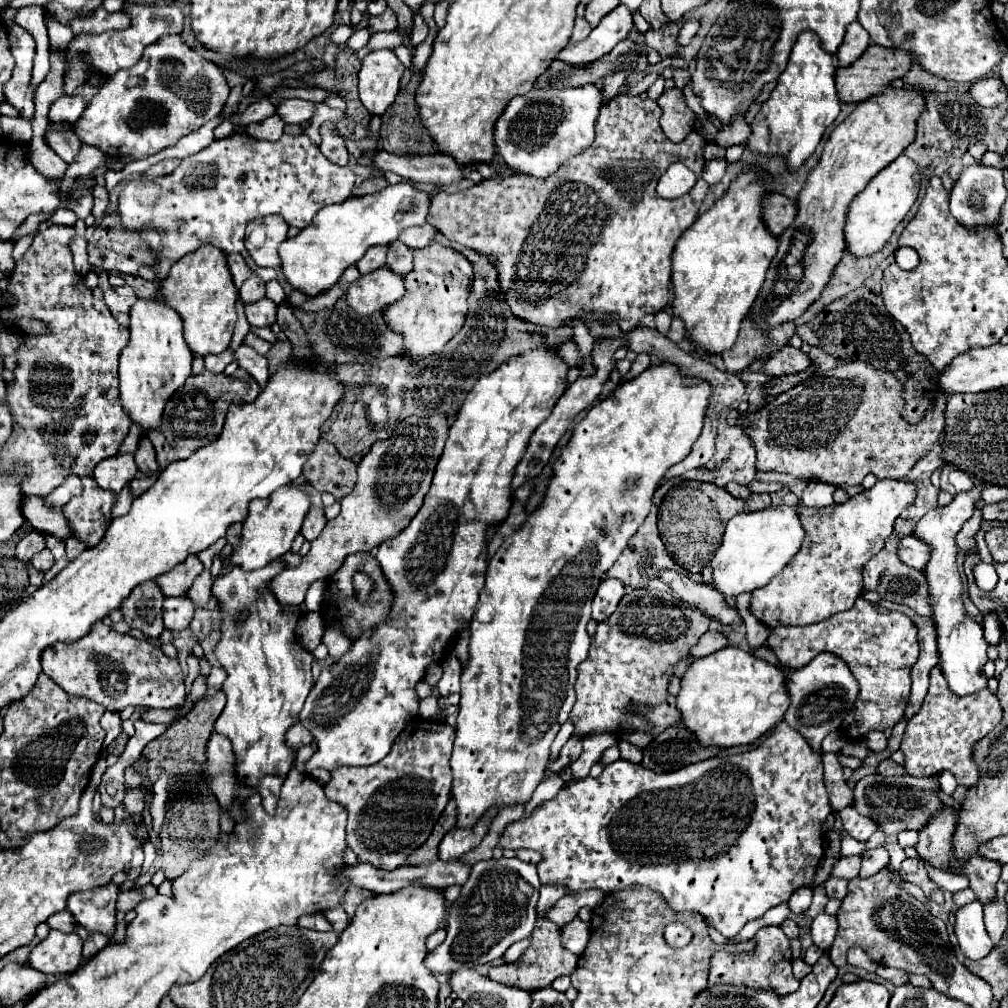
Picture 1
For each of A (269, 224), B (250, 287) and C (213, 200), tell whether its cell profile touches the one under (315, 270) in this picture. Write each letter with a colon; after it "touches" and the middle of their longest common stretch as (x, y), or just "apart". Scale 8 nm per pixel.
A: touches (278, 254)
B: apart
C: touches (322, 208)

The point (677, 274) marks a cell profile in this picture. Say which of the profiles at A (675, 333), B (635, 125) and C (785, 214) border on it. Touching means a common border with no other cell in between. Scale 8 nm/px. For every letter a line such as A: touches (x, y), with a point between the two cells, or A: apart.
A: touches (682, 325)
B: touches (674, 246)
C: touches (762, 217)

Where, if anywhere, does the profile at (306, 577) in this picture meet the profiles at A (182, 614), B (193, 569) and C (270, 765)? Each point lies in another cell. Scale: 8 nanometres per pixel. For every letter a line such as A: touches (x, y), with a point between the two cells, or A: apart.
A: apart
B: apart
C: touches (274, 594)

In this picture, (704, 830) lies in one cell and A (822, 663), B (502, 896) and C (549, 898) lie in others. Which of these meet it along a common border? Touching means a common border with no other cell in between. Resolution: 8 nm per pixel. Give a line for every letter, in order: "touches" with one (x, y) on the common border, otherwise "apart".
A: touches (803, 736)
B: touches (538, 874)
C: touches (555, 884)

